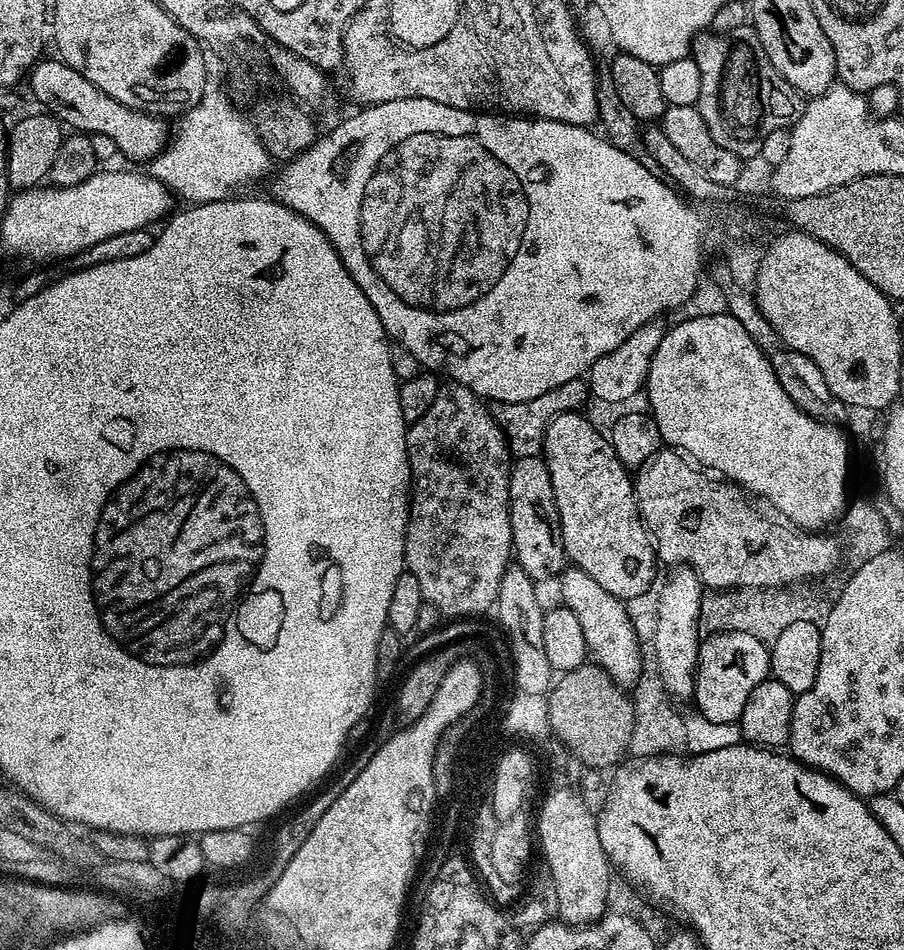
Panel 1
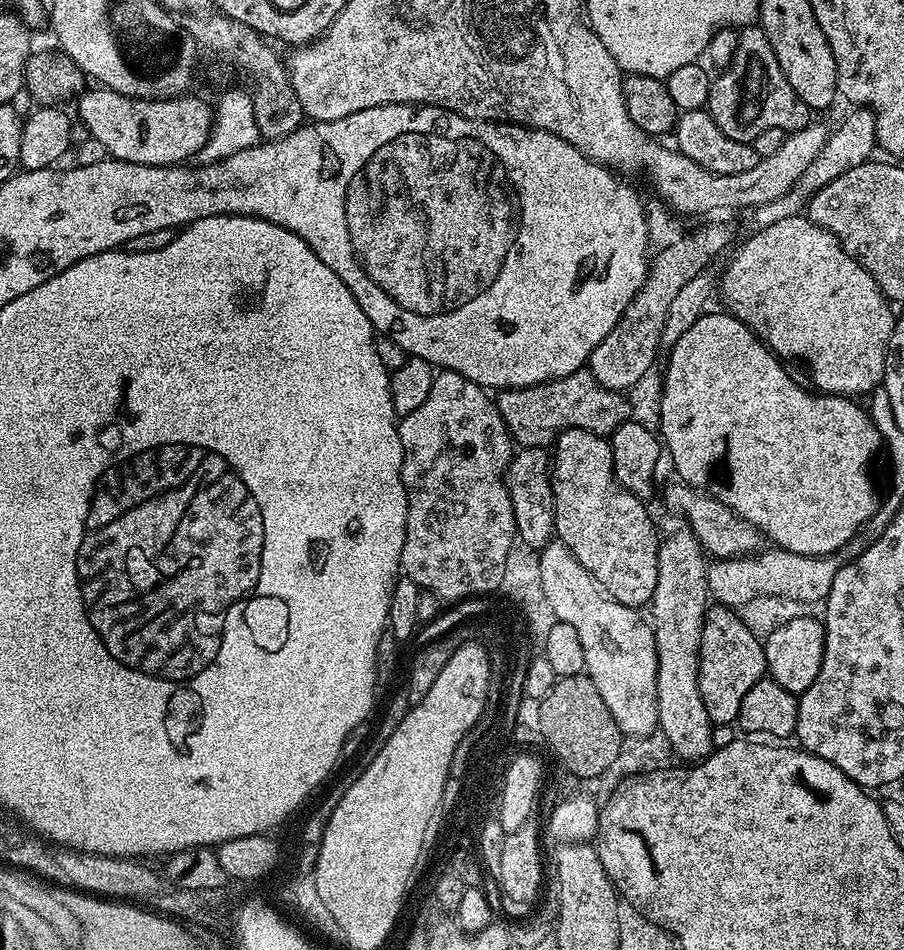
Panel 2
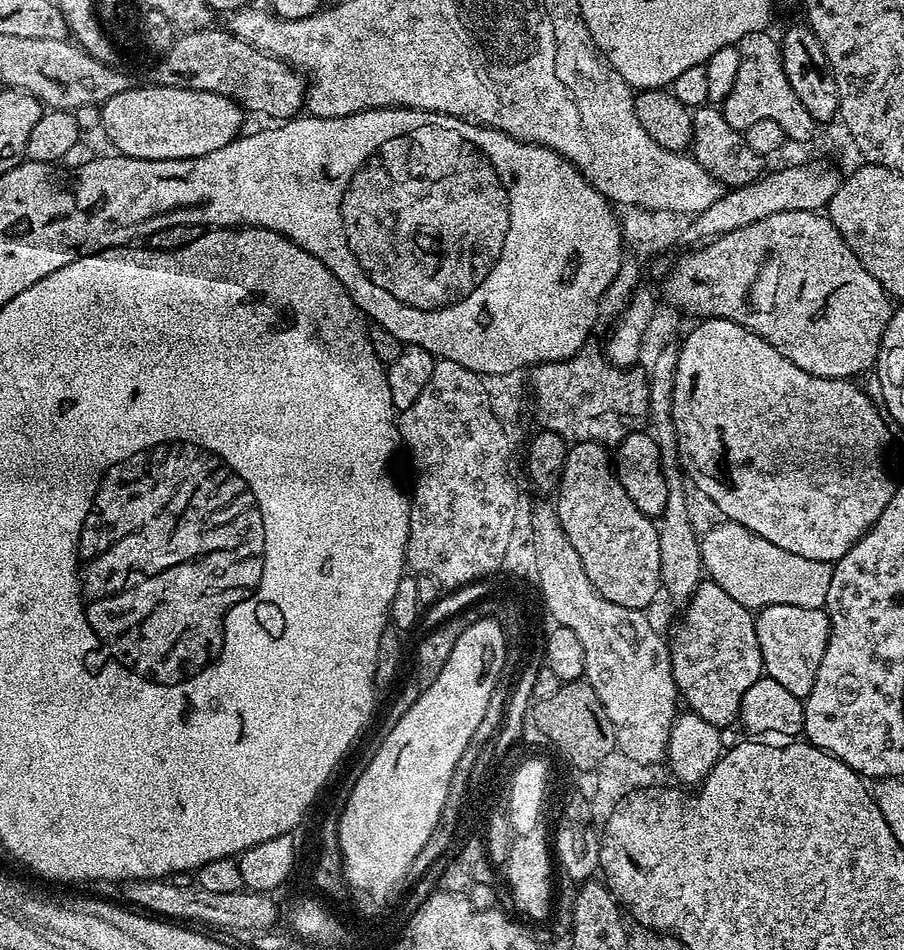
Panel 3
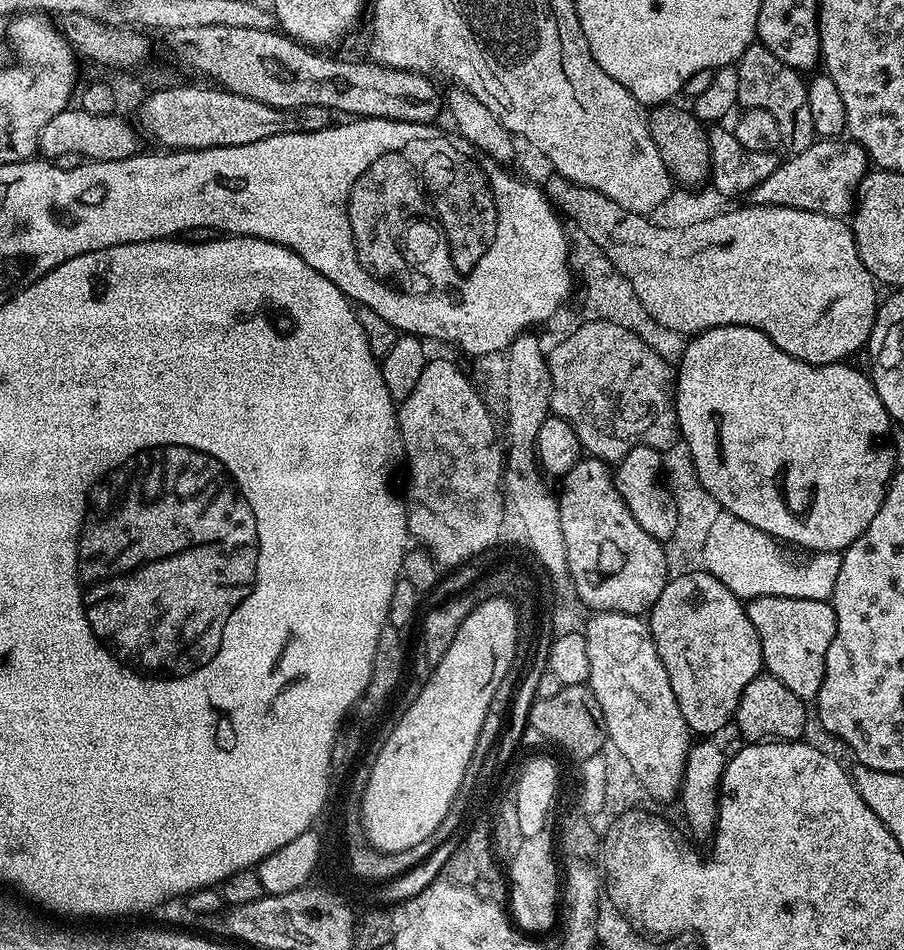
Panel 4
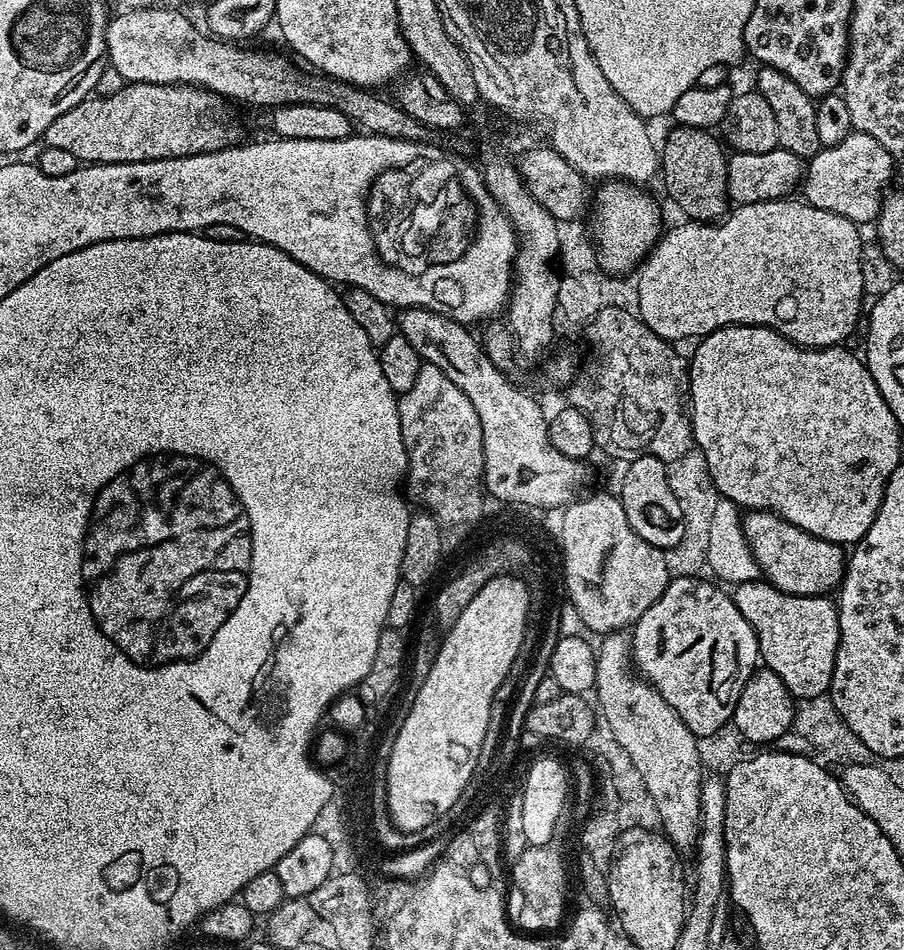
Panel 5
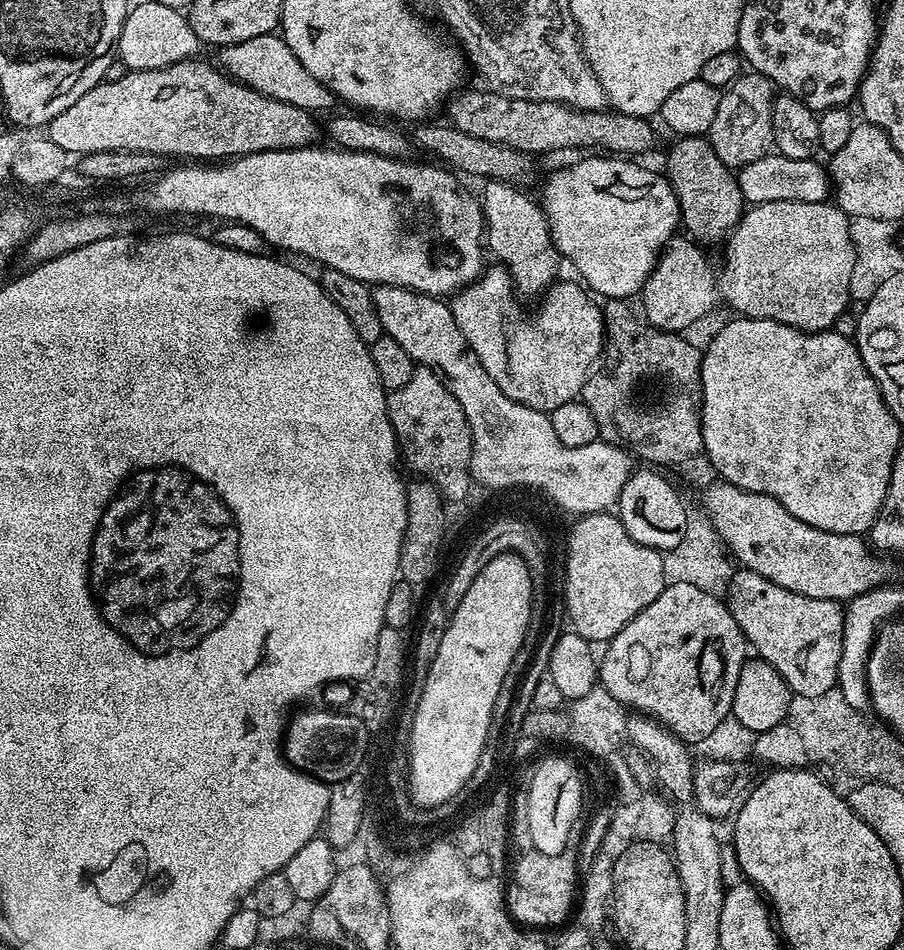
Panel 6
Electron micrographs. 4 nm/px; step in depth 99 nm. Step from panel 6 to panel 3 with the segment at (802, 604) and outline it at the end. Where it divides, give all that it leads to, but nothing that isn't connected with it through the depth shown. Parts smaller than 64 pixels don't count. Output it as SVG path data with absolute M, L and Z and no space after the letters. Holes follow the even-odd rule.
M766 605L755 613L758 646L764 659L764 672L774 682L786 686L790 694L806 698L814 686L822 654L826 654L832 627L824 608L803 609L796 605Z

